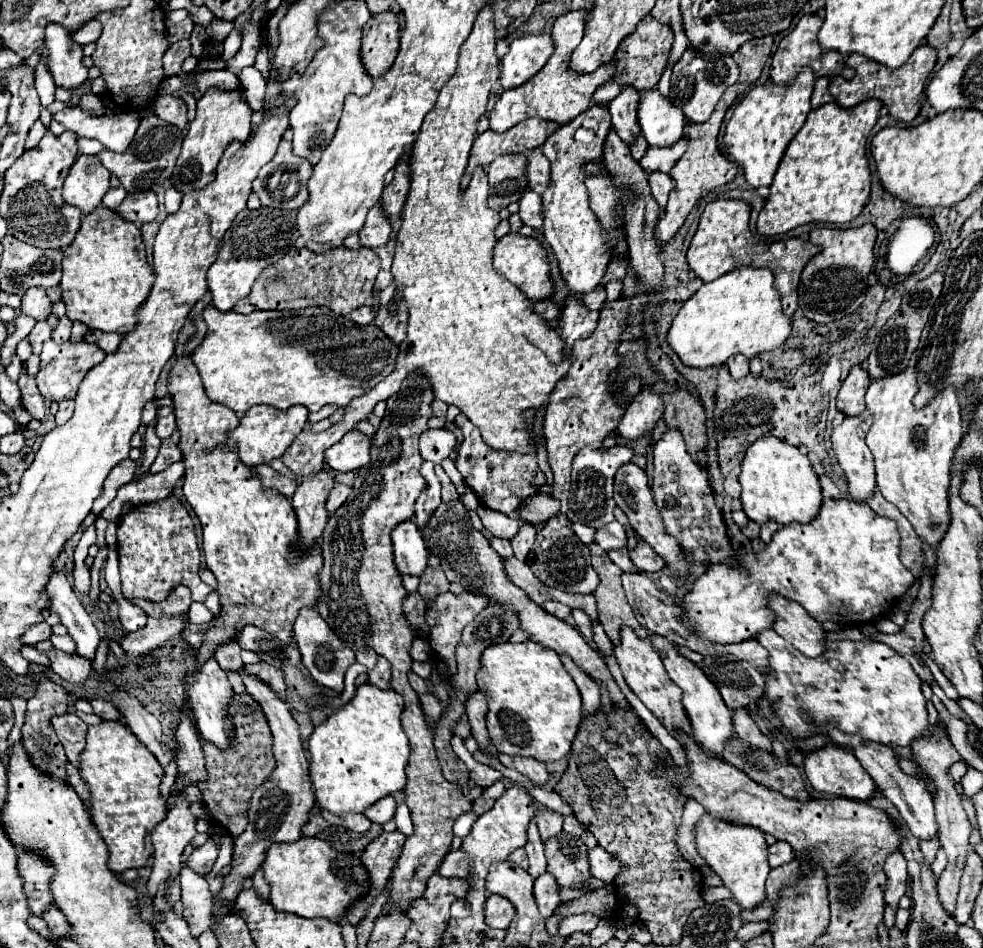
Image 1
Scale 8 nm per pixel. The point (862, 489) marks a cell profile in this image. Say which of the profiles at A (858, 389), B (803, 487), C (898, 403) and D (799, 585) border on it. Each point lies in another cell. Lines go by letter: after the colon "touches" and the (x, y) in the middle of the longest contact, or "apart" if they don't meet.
A: touches (856, 415)
B: apart
C: touches (869, 449)
D: touches (856, 501)

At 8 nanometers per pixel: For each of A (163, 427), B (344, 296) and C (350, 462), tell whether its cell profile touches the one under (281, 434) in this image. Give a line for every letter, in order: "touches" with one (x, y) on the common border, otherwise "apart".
A: apart
B: apart
C: apart

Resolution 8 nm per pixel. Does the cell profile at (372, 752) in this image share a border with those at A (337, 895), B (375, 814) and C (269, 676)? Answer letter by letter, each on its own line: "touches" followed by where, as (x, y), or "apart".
A: apart
B: touches (376, 802)
C: apart

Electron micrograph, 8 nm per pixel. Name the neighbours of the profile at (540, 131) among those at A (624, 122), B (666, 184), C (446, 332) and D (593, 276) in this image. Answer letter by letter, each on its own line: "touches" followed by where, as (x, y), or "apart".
A: apart
B: apart
C: touches (466, 167)
D: touches (549, 135)

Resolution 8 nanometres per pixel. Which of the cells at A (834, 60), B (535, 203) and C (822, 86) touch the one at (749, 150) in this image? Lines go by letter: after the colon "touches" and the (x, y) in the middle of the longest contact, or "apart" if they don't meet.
A: touches (796, 75)
B: apart
C: touches (811, 93)

